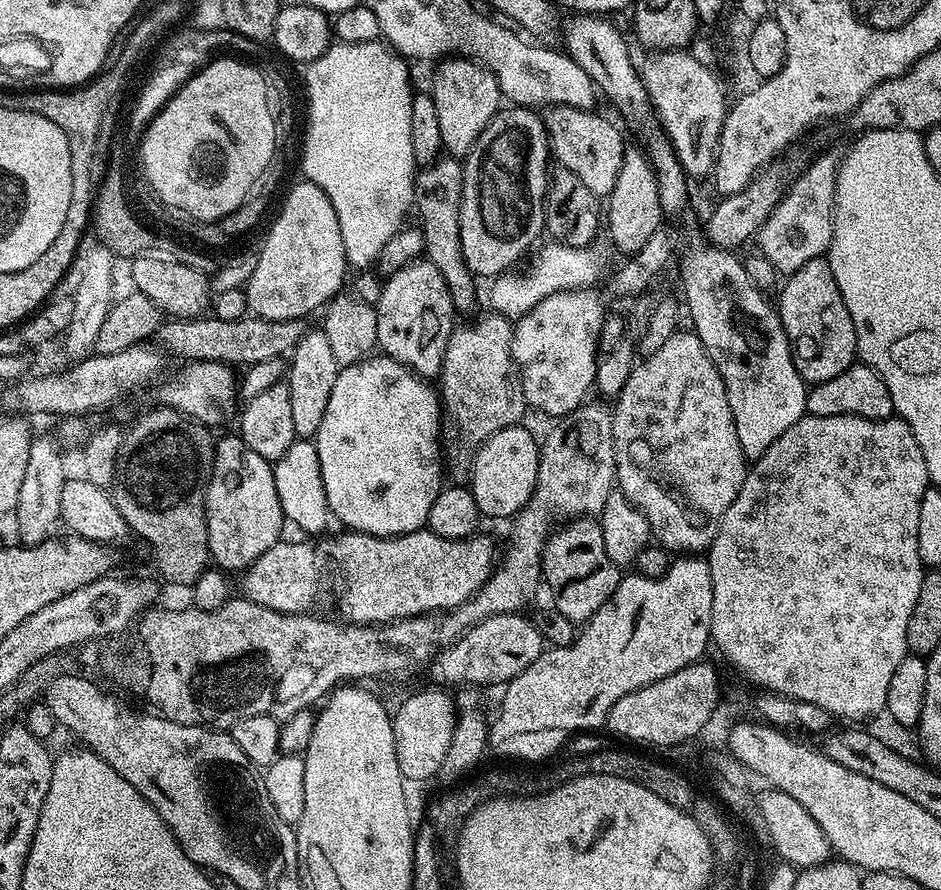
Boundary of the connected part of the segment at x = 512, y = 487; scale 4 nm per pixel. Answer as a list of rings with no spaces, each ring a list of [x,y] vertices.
[[[517,422],[486,438],[477,451],[470,475],[472,497],[481,517],[493,516],[496,520],[507,521],[519,514],[532,500],[538,482],[539,465],[538,436],[536,440],[535,434],[530,429],[523,428],[523,423]]]

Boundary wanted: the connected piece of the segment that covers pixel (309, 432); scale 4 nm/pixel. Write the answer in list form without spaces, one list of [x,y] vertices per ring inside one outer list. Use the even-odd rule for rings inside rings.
[[[322,330],[305,331],[304,337],[292,349],[286,364],[290,411],[297,437],[315,437],[318,426],[322,426],[322,418],[326,415],[326,402],[330,402],[330,394],[334,394],[334,382],[338,382],[340,369],[340,364],[334,362],[334,353],[326,334]]]

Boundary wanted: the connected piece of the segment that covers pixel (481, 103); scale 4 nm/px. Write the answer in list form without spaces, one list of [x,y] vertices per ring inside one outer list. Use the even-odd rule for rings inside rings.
[[[444,58],[435,65],[430,91],[438,109],[438,127],[442,133],[443,151],[452,158],[467,157],[478,142],[482,130],[502,107],[500,87],[489,68],[467,58]]]

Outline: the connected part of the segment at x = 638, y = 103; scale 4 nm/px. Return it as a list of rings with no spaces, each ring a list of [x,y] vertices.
[[[576,14],[571,17],[565,28],[562,28],[562,36],[564,32],[563,51],[568,53],[570,58],[574,58],[574,62],[578,62],[578,66],[582,66],[582,70],[586,70],[586,74],[591,78],[592,83],[597,89],[608,98],[609,102],[621,112],[628,120],[644,120],[653,115],[652,105],[648,100],[648,91],[644,88],[644,83],[640,81],[640,73],[637,65],[632,64],[632,56],[628,53],[628,44],[624,41],[624,36],[611,24],[611,19],[601,18],[596,14]]]

